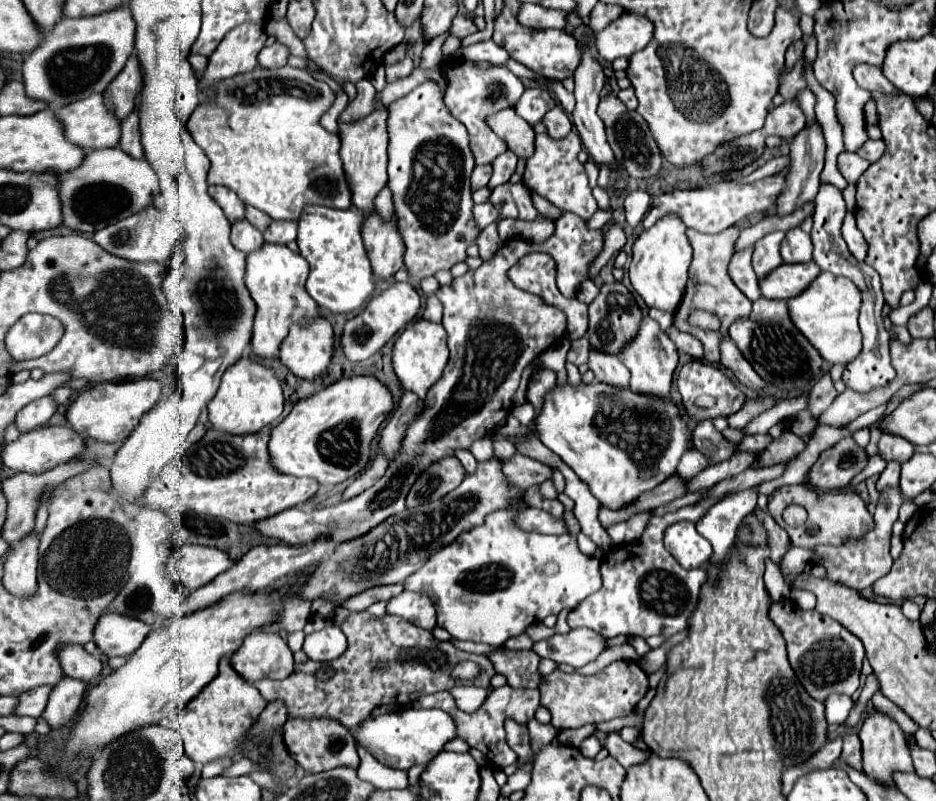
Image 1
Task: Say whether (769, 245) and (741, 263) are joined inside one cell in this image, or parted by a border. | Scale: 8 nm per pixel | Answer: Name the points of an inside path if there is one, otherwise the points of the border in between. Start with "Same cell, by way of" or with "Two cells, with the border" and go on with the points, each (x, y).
Two cells, with the border (753, 247), (754, 251), (752, 254), (752, 266), (754, 272), (757, 274), (757, 277), (760, 278), (760, 280)

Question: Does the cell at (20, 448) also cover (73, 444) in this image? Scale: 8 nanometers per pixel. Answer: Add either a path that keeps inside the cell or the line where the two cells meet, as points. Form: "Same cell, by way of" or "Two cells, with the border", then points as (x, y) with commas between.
Same cell, by way of (26, 453)

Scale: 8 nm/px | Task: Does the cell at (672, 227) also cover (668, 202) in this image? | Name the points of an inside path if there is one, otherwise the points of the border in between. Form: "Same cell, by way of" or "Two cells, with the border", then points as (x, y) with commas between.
Two cells, with the border (641, 230), (650, 229), (667, 213), (677, 213), (678, 218), (681, 218), (688, 228)

